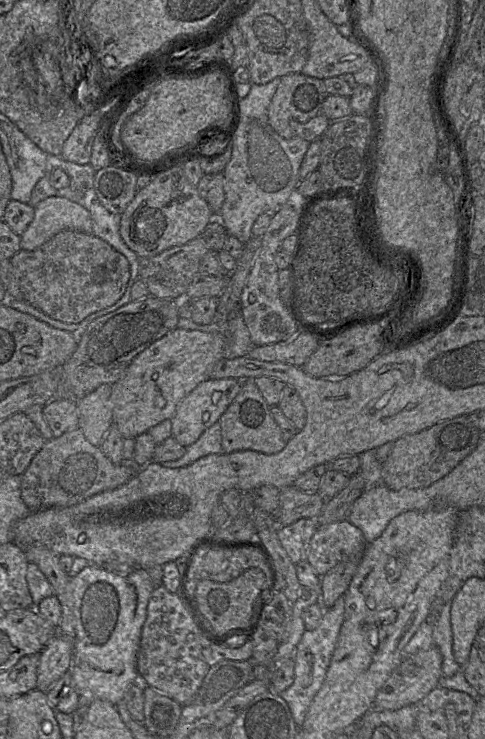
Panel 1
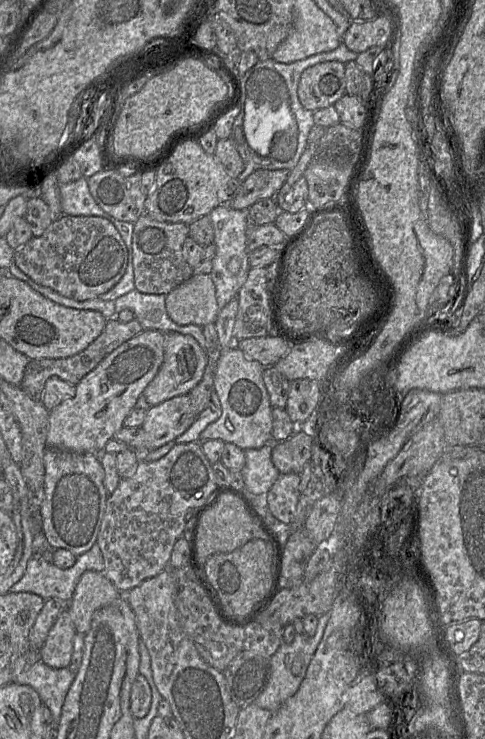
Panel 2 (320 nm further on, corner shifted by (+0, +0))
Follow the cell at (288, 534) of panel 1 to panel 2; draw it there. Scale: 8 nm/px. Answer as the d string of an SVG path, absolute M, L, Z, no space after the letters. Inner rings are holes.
M281 474L267 493L267 503L272 515L285 525L294 520L300 499L300 474Z

